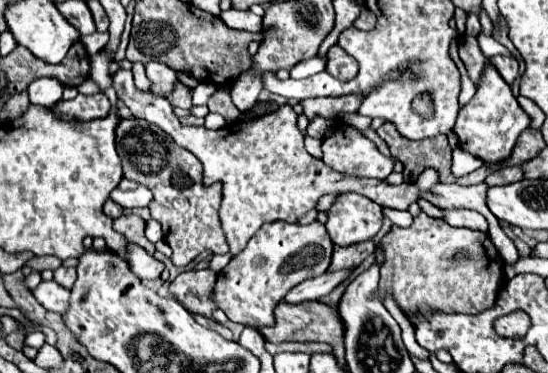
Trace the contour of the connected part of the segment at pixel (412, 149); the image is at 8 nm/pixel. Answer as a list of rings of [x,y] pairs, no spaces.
[[[385,123],[383,127],[377,129],[377,133],[379,133],[379,137],[381,137],[383,141],[387,141],[389,149],[391,149],[391,155],[395,155],[397,159],[403,161],[403,165],[405,165],[403,175],[405,175],[405,181],[409,181],[409,183],[417,177],[417,171],[421,171],[421,167],[435,167],[435,169],[439,171],[443,183],[453,183],[453,181],[457,181],[459,185],[477,185],[477,183],[481,183],[481,181],[485,181],[485,177],[491,173],[487,167],[481,167],[481,169],[477,169],[477,171],[473,171],[473,173],[469,173],[469,175],[465,175],[465,177],[455,177],[455,175],[451,173],[451,147],[449,147],[449,143],[447,143],[447,135],[437,135],[437,137],[429,137],[429,139],[411,141],[411,139],[403,137],[403,135],[393,127],[393,123]]]

